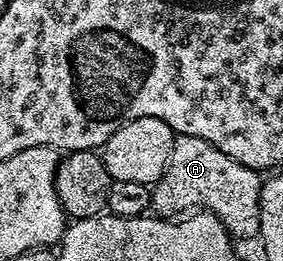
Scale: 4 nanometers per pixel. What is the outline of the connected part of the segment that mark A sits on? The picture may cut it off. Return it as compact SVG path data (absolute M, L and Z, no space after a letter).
M176 135L169 165L151 187L151 201L156 216L174 216L175 207L202 209L218 217L232 236L255 237L259 234L259 202L263 185L260 172L233 161L233 157L225 157L217 145L201 141L201 137Z

